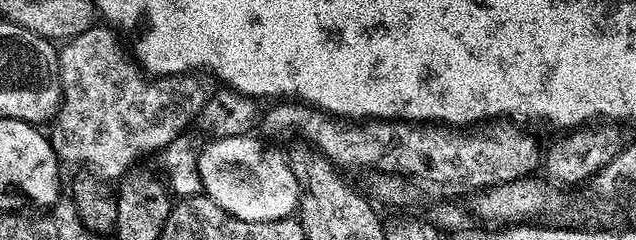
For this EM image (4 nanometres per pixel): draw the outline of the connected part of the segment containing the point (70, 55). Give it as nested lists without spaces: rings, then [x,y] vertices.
[[[96,23],[92,29],[72,37],[59,49],[59,83],[63,105],[59,113],[59,129],[67,145],[60,144],[57,152],[64,162],[80,161],[88,165],[86,168],[92,174],[104,179],[122,178],[142,153],[151,153],[154,149],[162,151],[178,137],[183,137],[183,128],[200,116],[209,98],[206,87],[195,75],[156,76],[151,79],[155,81],[143,81],[144,70],[136,64],[128,50],[127,53],[123,50],[118,35],[114,28]]]

